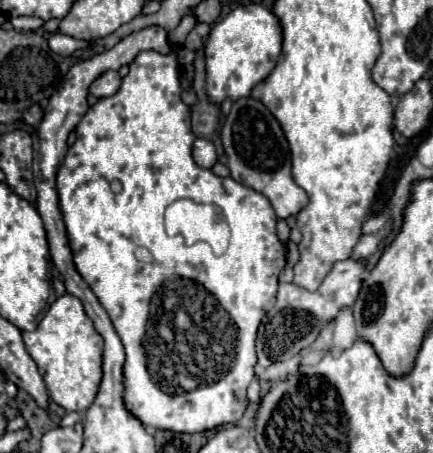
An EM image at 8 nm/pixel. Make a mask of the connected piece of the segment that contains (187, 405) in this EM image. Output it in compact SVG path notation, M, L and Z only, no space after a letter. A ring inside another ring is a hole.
M140 51L140 55L130 63L130 71L128 75L122 79L120 89L116 91L116 95L98 99L88 113L84 115L84 119L76 125L76 143L68 149L68 155L60 167L60 171L56 177L56 188L60 195L60 211L66 223L66 231L68 231L68 239L70 239L70 249L74 253L74 265L78 269L78 273L82 275L82 279L90 285L90 289L94 291L94 295L98 297L98 301L102 303L102 307L108 311L116 333L120 335L124 347L126 347L126 363L124 363L124 403L128 407L128 411L132 415L136 415L146 427L152 429L168 429L168 431L184 431L184 433L198 433L198 431L206 431L206 429L214 429L226 423L236 423L246 407L248 407L248 399L246 399L246 387L250 385L250 381L254 379L254 365L256 365L256 349L254 349L254 341L256 341L256 331L258 325L262 321L262 317L266 315L266 311L274 305L276 301L276 289L278 289L278 275L286 265L286 245L278 239L276 235L276 213L272 209L272 205L266 205L266 209L270 211L268 215L268 229L266 229L266 239L262 239L262 251L256 249L254 245L230 245L230 249L222 255L216 257L212 253L210 247L206 245L184 245L182 243L182 235L176 237L168 237L164 231L164 209L174 203L176 199L182 197L190 197L198 203L218 203L218 193L226 191L226 205L232 205L232 201L236 201L236 183L232 177L224 177L220 179L218 175L214 175L210 169L202 169L194 163L192 159L192 143L194 143L194 133L190 129L190 117L192 111L190 107L182 101L182 83L180 83L180 65L178 65L178 57L176 53L168 53L162 55L158 51ZM136 251L148 251L150 259L140 259L136 257ZM180 377L194 377L194 387L192 389L184 389L180 385Z

